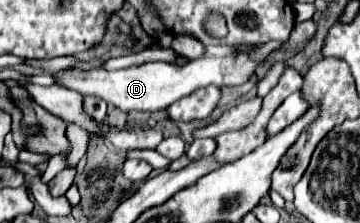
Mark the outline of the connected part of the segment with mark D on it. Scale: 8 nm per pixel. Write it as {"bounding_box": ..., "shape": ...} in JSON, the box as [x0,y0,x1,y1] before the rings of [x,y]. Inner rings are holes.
{"bounding_box":[52,46,258,112],"shape":[[[208,46],[204,58],[190,60],[184,68],[176,68],[174,64],[168,64],[168,62],[146,62],[140,66],[130,66],[130,68],[122,68],[114,72],[108,72],[104,68],[98,68],[98,70],[66,68],[66,70],[58,70],[52,76],[58,86],[76,90],[82,96],[104,98],[108,104],[124,112],[132,112],[132,110],[156,112],[192,94],[192,90],[204,88],[208,84],[216,84],[216,86],[244,84],[256,72],[258,64],[252,62],[246,54],[236,54],[236,52],[238,48],[232,48],[232,46]]]}

